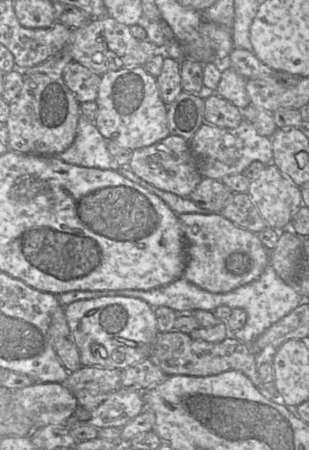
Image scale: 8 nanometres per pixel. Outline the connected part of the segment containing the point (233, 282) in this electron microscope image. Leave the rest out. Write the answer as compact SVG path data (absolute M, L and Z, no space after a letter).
M220 213L178 215L187 251L183 278L211 293L228 293L258 279L269 264L269 250L256 233L245 230Z

